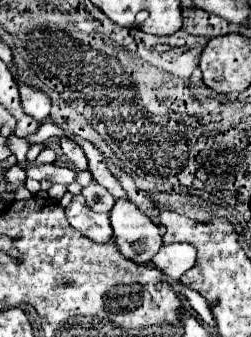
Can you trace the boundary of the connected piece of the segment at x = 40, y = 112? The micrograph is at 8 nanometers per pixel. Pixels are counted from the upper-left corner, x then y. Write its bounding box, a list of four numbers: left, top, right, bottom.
[20,84,52,122]

